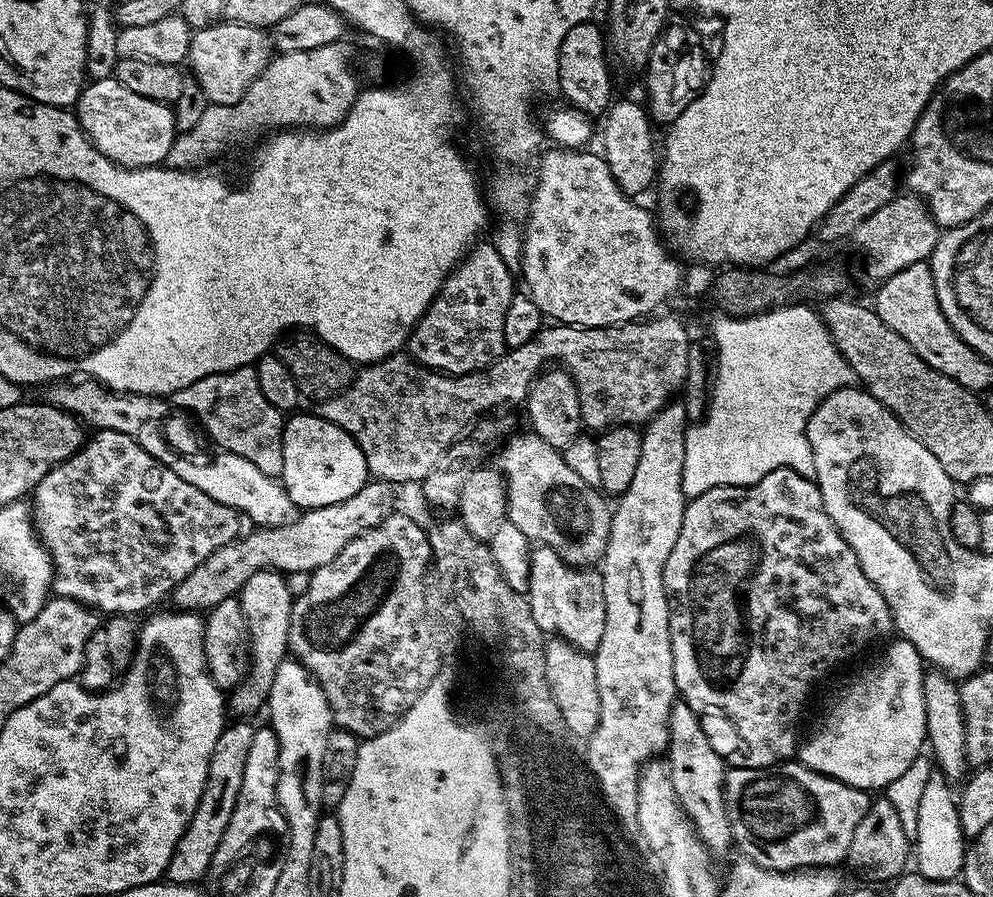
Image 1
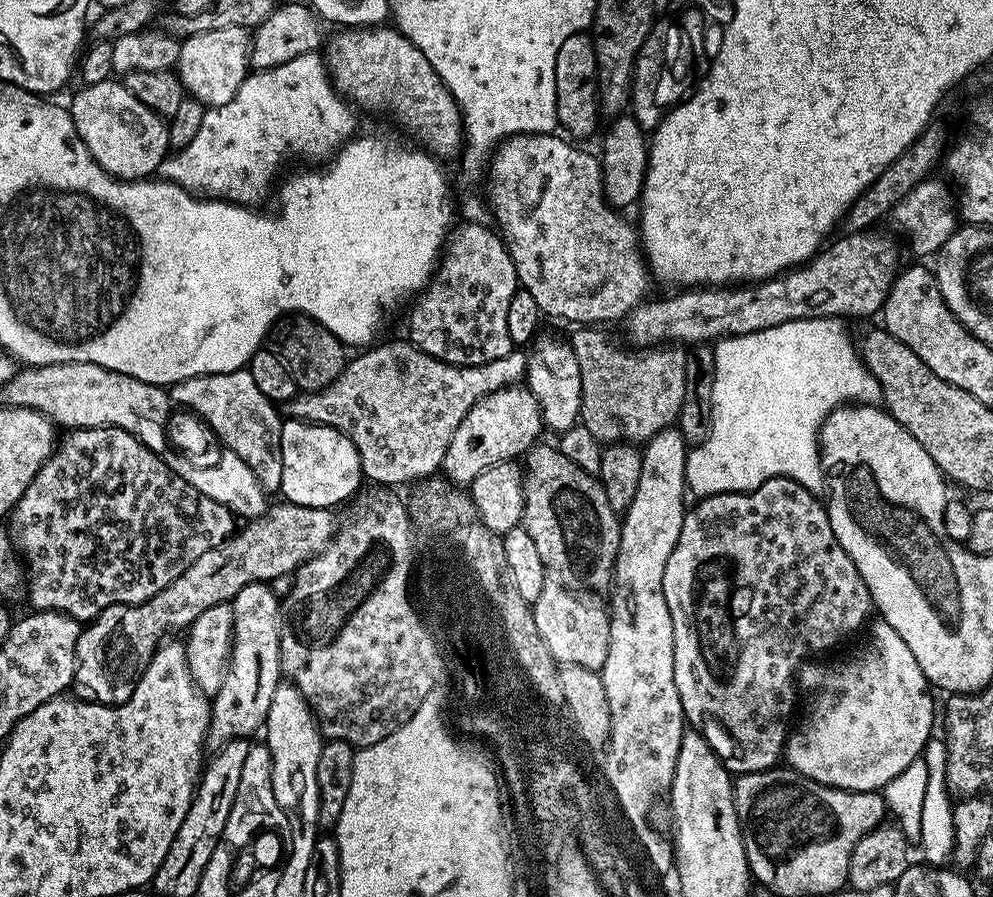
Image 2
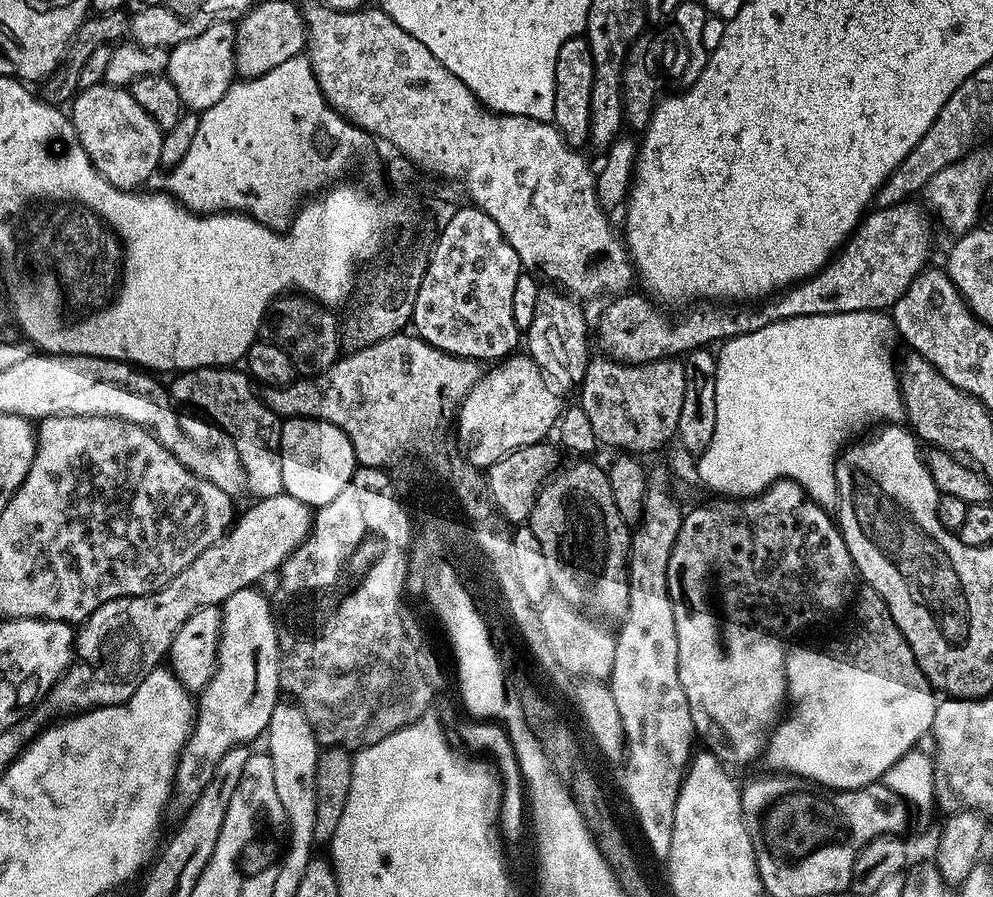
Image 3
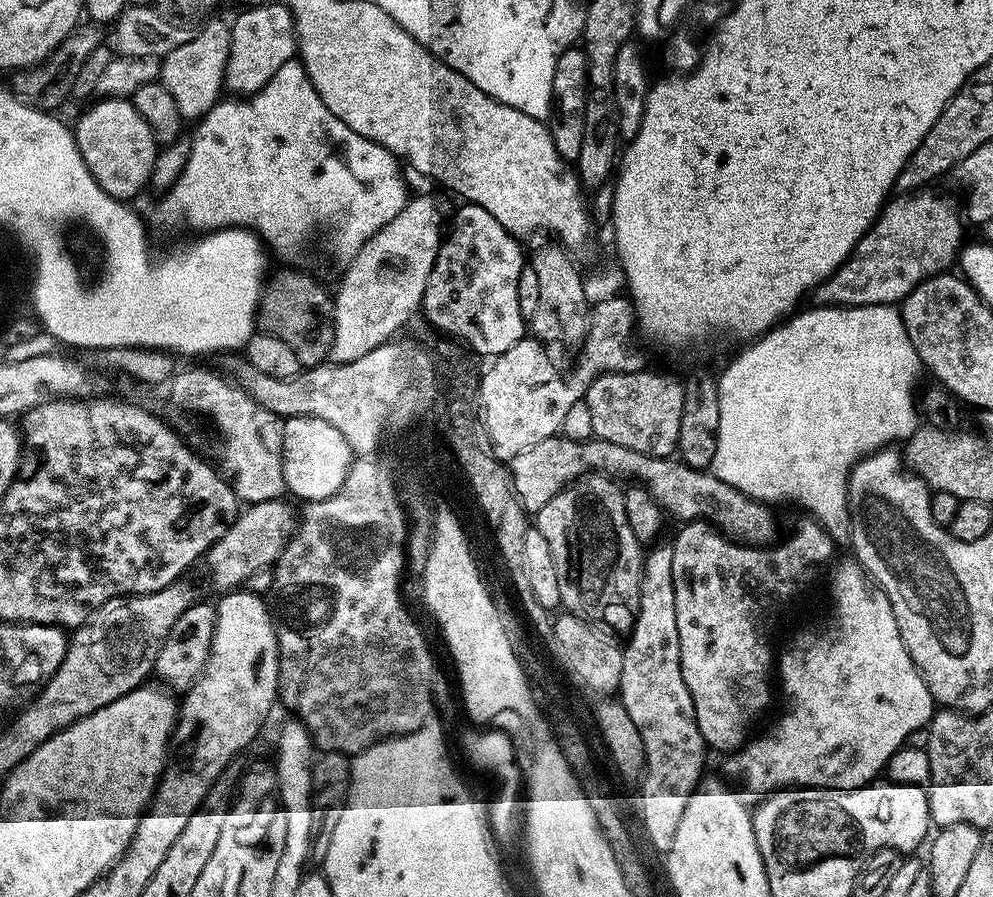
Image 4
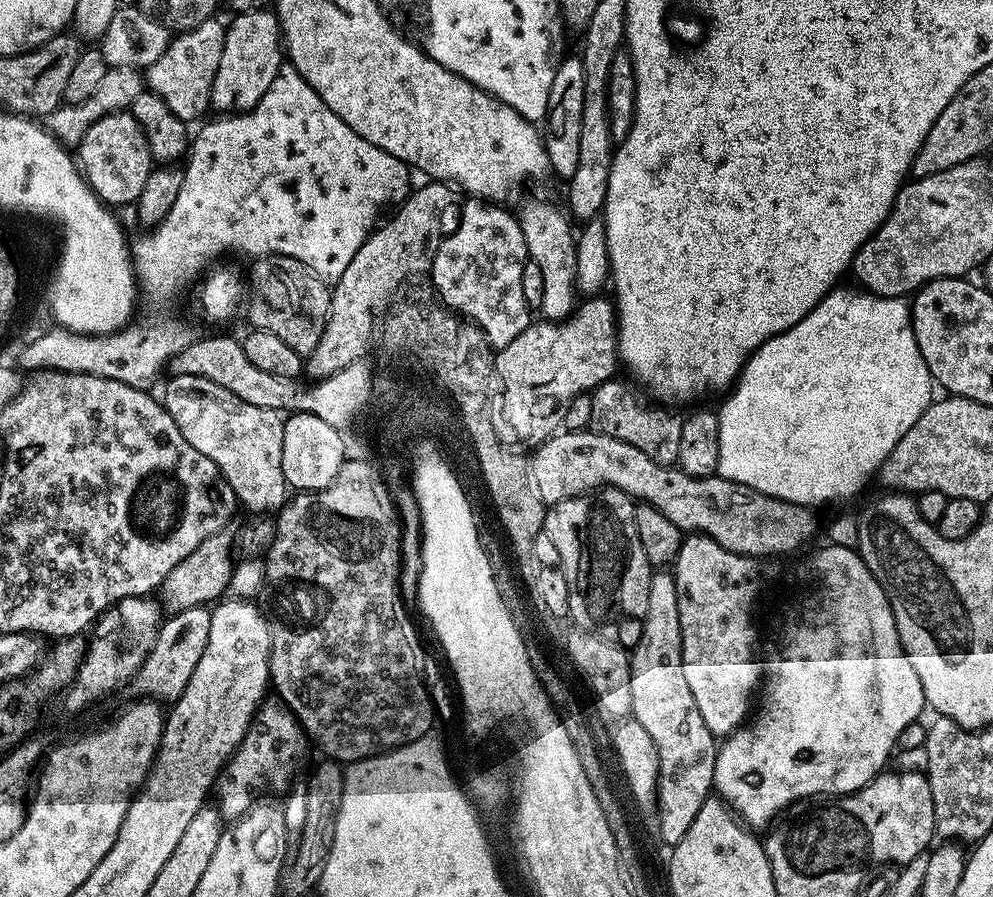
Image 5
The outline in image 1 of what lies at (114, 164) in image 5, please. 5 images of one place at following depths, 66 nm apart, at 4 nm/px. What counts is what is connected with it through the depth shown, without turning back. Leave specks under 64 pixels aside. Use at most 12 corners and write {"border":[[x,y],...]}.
{"border":[[115,78],[85,83],[74,115],[123,168],[163,165],[169,105]]}

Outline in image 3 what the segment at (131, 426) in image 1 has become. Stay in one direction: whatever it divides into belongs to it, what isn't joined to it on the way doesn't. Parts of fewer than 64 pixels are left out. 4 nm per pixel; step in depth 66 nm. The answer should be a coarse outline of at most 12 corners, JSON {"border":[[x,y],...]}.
{"border":[[46,353],[46,417],[116,416],[147,428],[204,480],[244,468],[182,432],[171,391],[121,360]]}

